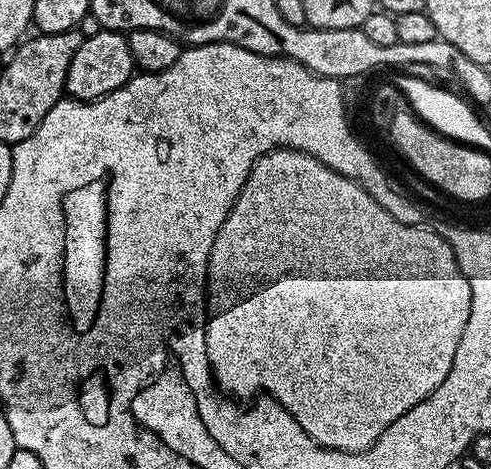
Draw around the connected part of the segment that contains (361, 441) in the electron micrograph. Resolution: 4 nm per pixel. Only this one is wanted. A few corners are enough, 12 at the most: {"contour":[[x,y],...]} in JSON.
{"contour":[[307,153],[211,245],[226,396],[367,450],[443,385],[471,285]]}

